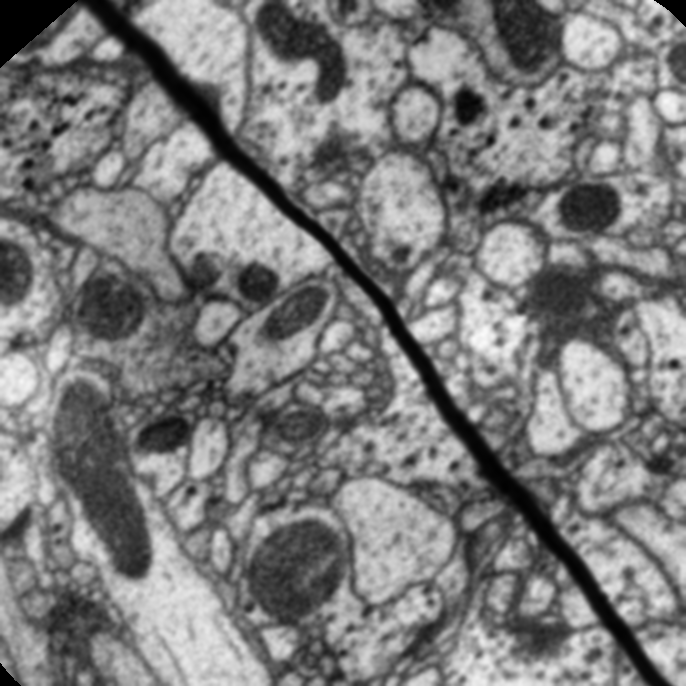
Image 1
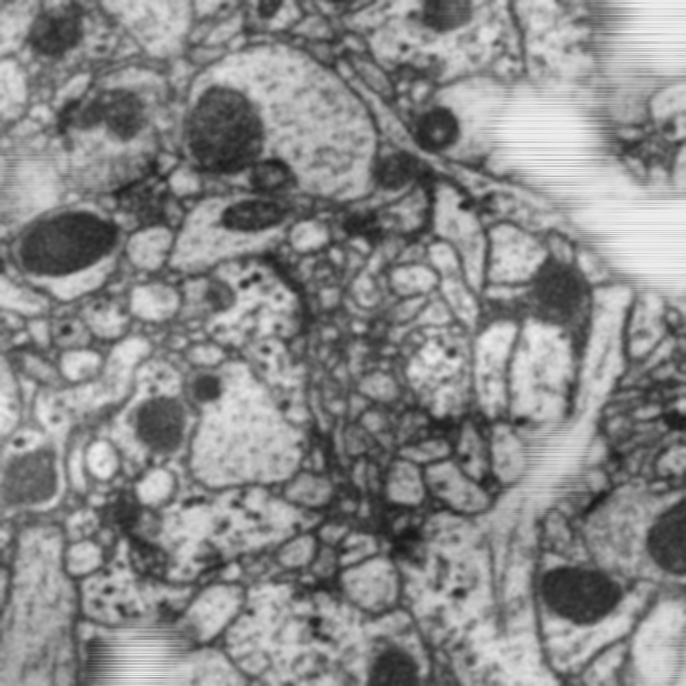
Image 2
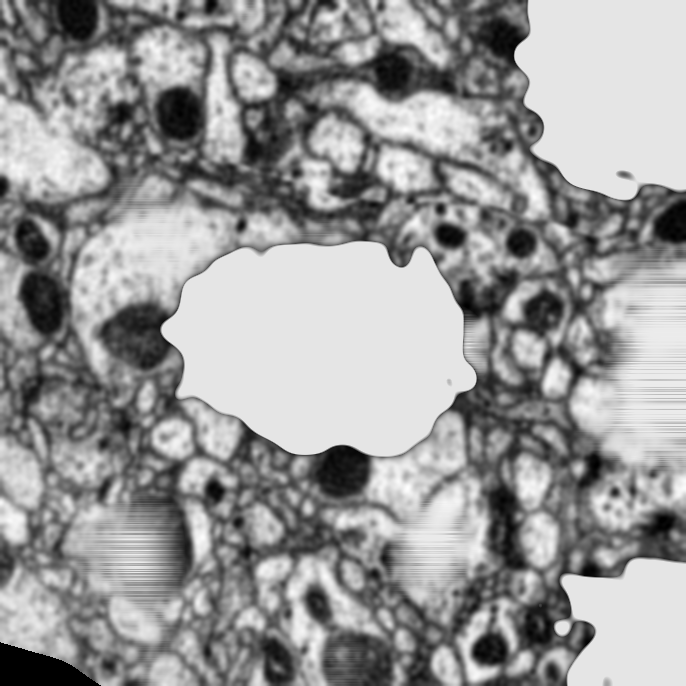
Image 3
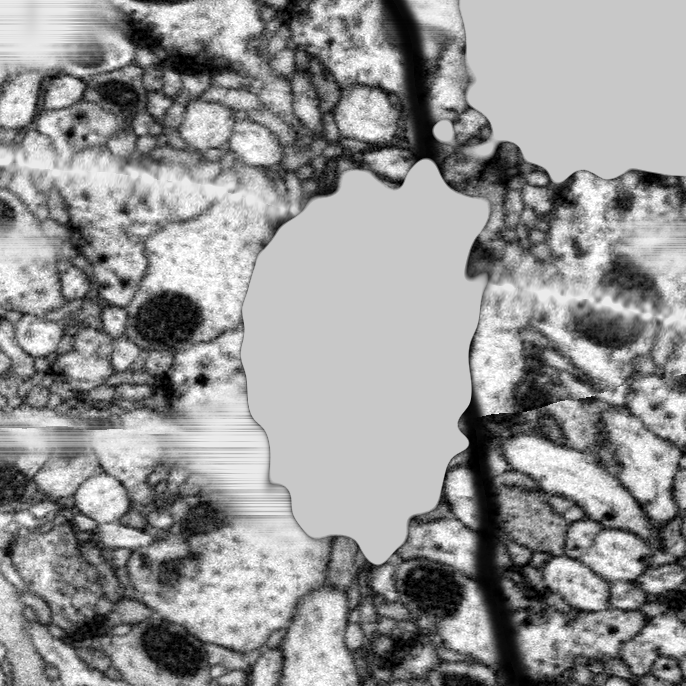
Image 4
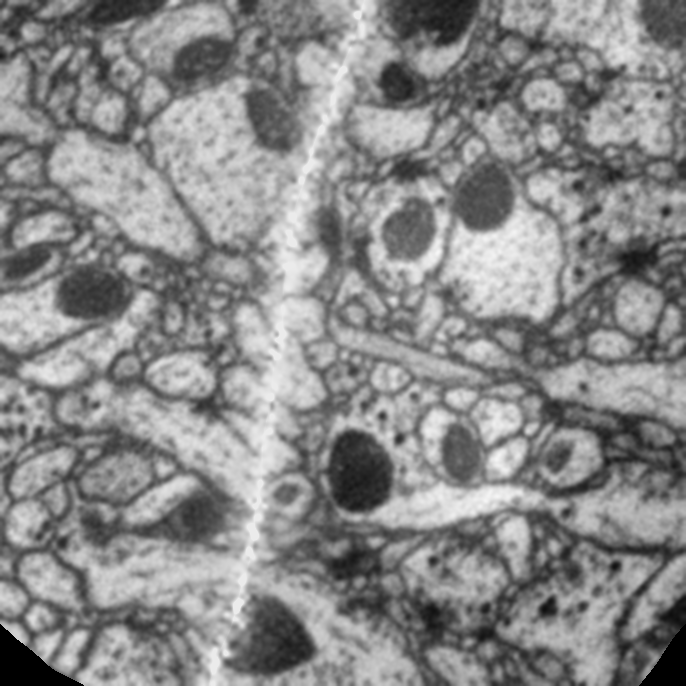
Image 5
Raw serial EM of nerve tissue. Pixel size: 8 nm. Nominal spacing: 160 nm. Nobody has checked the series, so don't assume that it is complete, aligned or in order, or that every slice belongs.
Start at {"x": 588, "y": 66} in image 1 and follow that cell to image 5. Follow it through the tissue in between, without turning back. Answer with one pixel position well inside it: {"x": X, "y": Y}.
{"x": 27, "y": 525}

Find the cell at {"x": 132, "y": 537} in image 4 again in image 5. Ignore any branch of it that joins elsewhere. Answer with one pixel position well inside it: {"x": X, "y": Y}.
{"x": 312, "y": 58}

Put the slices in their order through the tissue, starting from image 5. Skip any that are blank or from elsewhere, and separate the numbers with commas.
5, 4, 3, 2, 1

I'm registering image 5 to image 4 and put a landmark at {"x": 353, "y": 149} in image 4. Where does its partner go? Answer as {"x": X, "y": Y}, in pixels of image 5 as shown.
{"x": 552, "y": 430}

